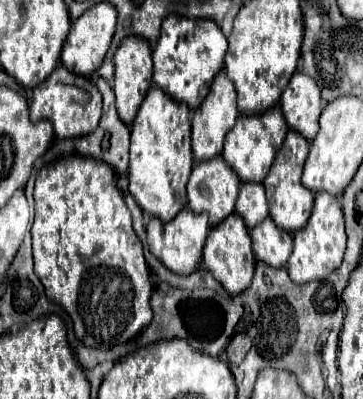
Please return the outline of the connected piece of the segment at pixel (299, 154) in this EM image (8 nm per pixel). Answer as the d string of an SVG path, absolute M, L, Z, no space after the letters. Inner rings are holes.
M291 129L289 137L285 137L285 145L281 147L281 153L277 153L277 161L273 163L273 169L269 169L269 173L263 181L263 185L267 189L271 219L275 221L277 227L289 229L289 233L303 229L307 225L307 221L311 217L311 209L313 209L315 195L301 183L301 173L303 173L307 153L309 153L309 141Z

